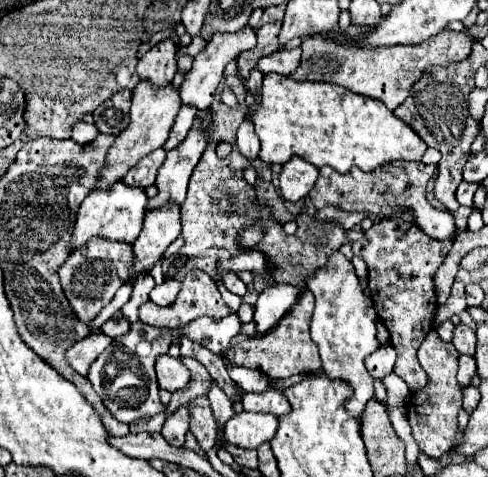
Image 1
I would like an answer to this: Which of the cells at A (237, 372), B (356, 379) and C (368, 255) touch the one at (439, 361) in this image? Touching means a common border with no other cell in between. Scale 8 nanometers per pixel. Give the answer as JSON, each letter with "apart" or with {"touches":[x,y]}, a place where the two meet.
{"A":"apart","B":"apart","C":{"touches":[422,366]}}

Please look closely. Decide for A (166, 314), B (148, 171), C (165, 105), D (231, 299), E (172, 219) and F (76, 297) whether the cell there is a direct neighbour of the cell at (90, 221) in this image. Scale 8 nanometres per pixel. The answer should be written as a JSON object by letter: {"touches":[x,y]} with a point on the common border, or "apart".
{"A":"apart","B":{"touches":[133,185]},"C":{"touches":[110,183]},"D":"apart","E":{"touches":[141,227]},"F":{"touches":[103,237]}}

